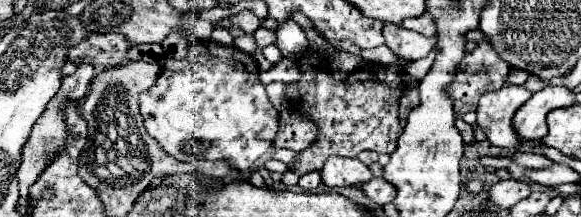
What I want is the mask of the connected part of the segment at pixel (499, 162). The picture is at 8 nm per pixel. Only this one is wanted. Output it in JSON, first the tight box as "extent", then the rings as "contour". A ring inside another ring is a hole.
{"extent":[479,157,513,169],"contour":[[[484,157],[479,159],[480,164],[483,167],[492,166],[498,169],[506,169],[509,163],[512,163],[513,160],[509,157]]]}

